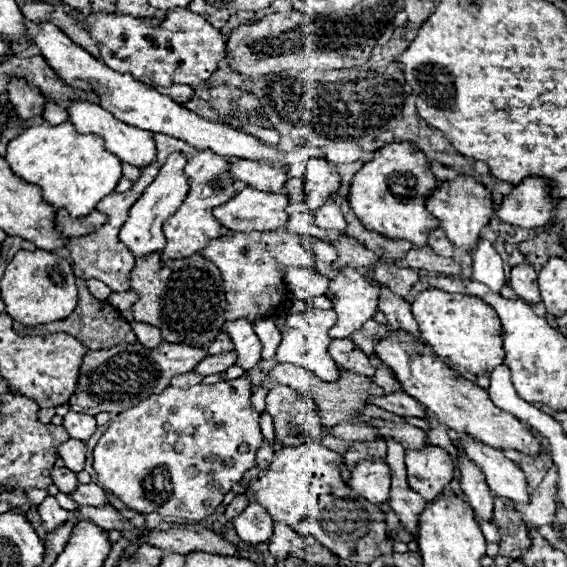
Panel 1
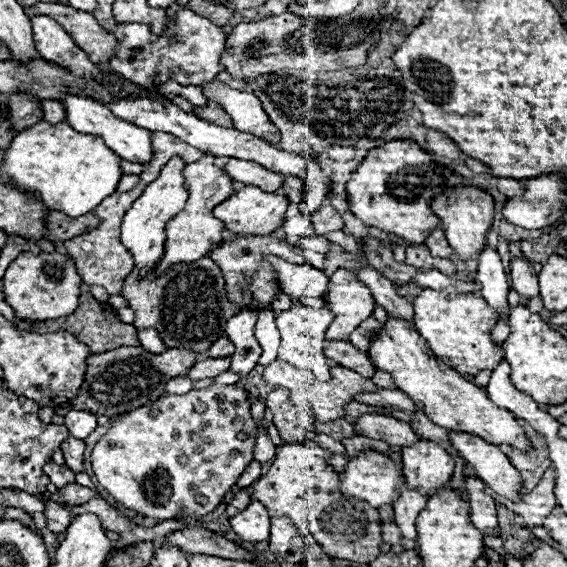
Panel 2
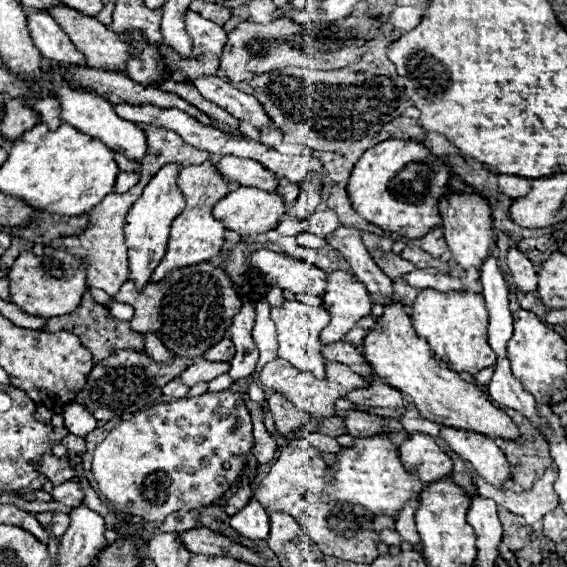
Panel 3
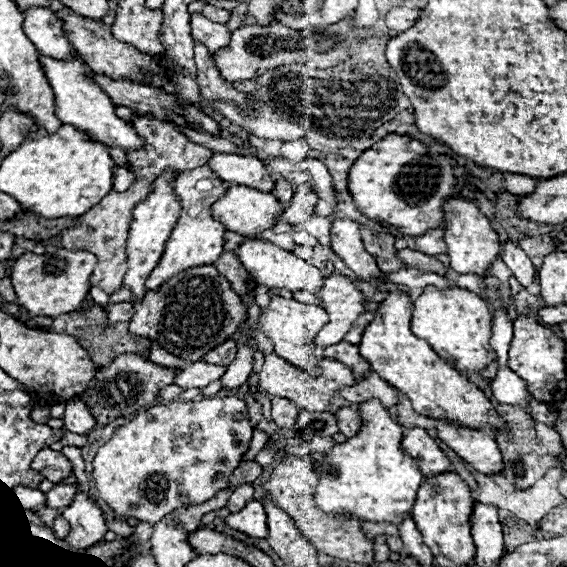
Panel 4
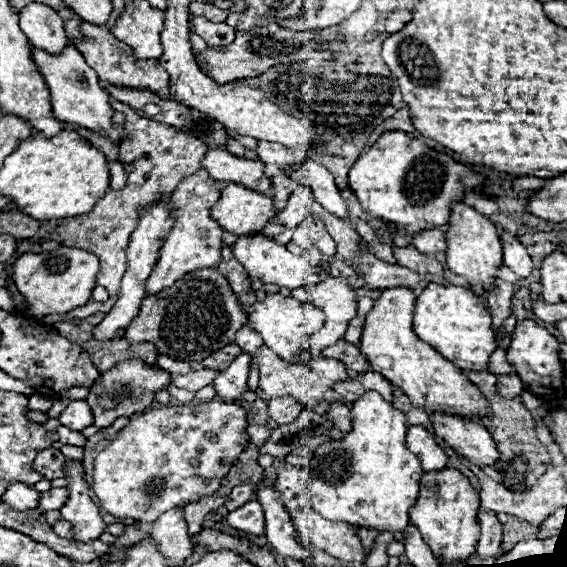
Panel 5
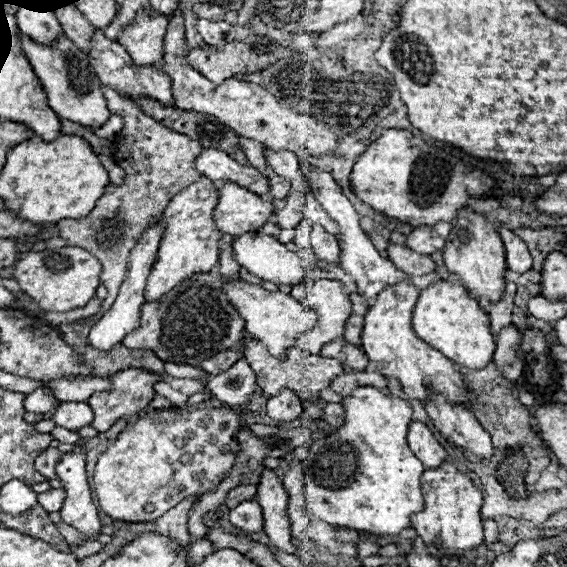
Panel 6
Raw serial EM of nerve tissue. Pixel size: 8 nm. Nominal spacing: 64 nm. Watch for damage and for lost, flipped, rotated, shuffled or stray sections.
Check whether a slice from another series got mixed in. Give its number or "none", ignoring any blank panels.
none

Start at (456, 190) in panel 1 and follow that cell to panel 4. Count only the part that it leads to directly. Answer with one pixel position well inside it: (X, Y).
(473, 245)

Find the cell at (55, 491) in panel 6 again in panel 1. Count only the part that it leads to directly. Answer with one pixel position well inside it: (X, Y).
(88, 495)

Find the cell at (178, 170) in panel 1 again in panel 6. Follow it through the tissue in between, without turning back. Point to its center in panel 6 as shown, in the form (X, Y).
(113, 328)

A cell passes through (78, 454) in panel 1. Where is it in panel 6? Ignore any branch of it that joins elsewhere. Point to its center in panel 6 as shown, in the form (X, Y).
(62, 435)

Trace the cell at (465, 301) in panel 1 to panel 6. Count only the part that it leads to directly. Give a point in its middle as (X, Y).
(445, 317)

